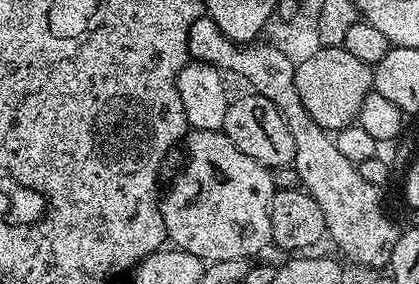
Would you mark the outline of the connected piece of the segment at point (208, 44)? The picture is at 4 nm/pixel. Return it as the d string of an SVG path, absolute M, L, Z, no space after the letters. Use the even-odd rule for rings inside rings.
M208 16L197 18L188 32L190 58L178 74L178 91L180 104L184 104L186 125L190 130L221 130L224 124L224 112L228 105L226 82L214 66L222 70L231 70L250 81L249 89L264 96L276 104L284 116L296 144L296 156L292 163L299 173L301 185L320 204L324 212L326 233L329 241L334 241L348 257L362 268L386 268L398 243L400 226L390 222L388 215L382 211L382 193L379 187L368 184L360 176L355 163L344 160L340 148L336 148L331 131L325 130L304 108L300 92L296 92L294 83L295 63L288 56L278 51L273 44L255 40L249 44L239 44L228 40L220 28ZM199 58L202 62L194 62ZM211 62L214 66L209 66Z

